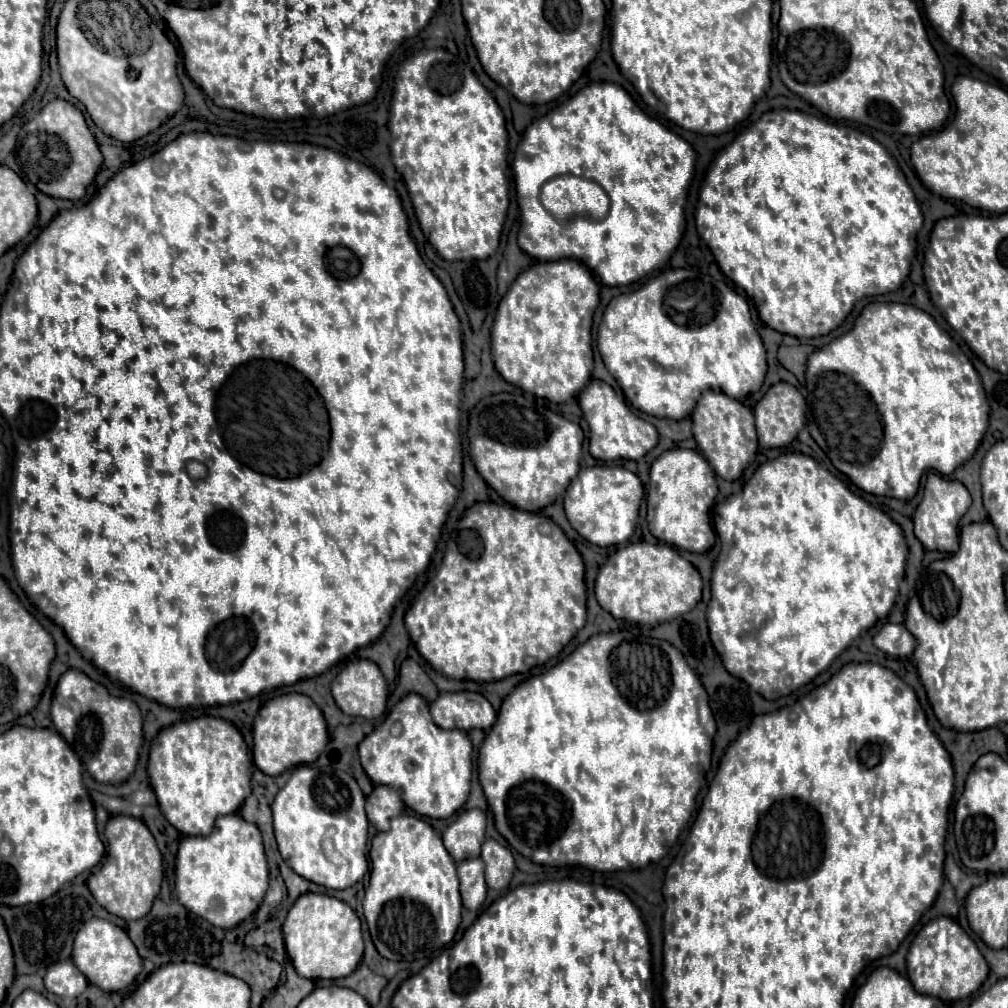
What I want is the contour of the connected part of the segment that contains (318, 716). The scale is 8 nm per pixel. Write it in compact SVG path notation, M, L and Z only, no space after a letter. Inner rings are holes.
M283 694L259 710L253 722L253 762L261 772L277 776L297 764L315 762L329 740L327 724L317 704L305 694Z

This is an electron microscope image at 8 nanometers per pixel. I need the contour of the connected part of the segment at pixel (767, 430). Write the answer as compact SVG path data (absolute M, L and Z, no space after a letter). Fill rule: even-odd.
M773 384L755 406L755 428L763 448L781 448L793 442L805 424L805 398L787 384Z

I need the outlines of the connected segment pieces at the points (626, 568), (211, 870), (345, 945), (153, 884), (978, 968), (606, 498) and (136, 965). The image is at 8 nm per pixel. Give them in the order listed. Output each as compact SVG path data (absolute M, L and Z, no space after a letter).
M635 542L619 548L599 568L595 596L601 608L613 618L637 624L661 624L689 612L701 600L701 576L673 546Z
M237 812L219 816L209 836L185 836L181 840L175 876L177 898L187 910L205 918L213 926L225 930L235 928L259 908L267 892L269 868L259 828L243 820Z
M307 892L295 900L287 918L283 922L283 936L287 954L297 968L299 976L305 978L321 978L335 980L349 976L363 958L363 938L361 938L361 922L355 910L327 894Z
M123 814L109 818L105 828L105 838L109 842L107 858L101 864L101 870L89 876L87 886L95 896L95 900L107 912L125 920L137 920L151 910L153 900L159 894L159 886L163 878L163 862L161 862L159 848L155 844L153 834L143 824L143 820Z
M937 916L917 932L907 954L907 976L919 994L935 996L945 1002L973 994L989 974L989 966L975 942L949 916Z
M585 466L565 492L565 514L569 524L591 544L611 546L625 542L637 524L643 498L641 480L623 466Z
M91 918L87 920L81 930L75 936L73 942L73 962L77 964L77 968L81 968L81 972L85 972L85 978L89 978L91 984L109 990L109 992L117 992L127 988L129 984L133 984L133 980L137 978L137 974L143 968L143 960L137 954L135 944L131 942L131 938L127 936L127 932L123 928L119 928L117 924L109 922L109 920L101 920L101 918Z

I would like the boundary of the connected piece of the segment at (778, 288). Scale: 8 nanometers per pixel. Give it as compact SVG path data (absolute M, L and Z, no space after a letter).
M779 108L765 112L755 124L737 135L717 156L699 194L699 202L695 208L695 224L701 238L711 248L721 272L753 298L755 308L767 326L771 326L777 332L791 334L795 338L815 338L829 334L842 324L859 298L885 294L897 290L903 284L903 280L909 276L909 268L915 256L915 236L923 226L923 214L897 162L877 140L825 118L811 116L799 110Z

